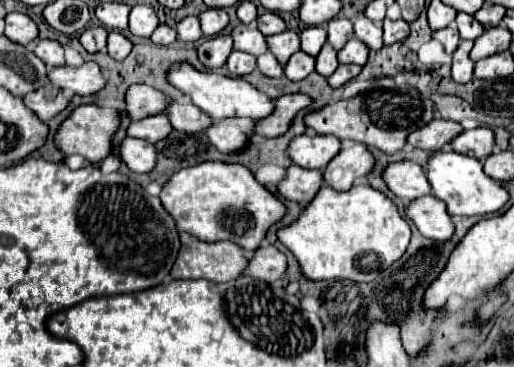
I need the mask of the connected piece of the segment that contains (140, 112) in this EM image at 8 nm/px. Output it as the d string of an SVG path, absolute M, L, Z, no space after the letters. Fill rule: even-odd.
M132 85L126 93L126 107L132 121L164 113L164 107L168 107L168 103L168 95L148 85Z

